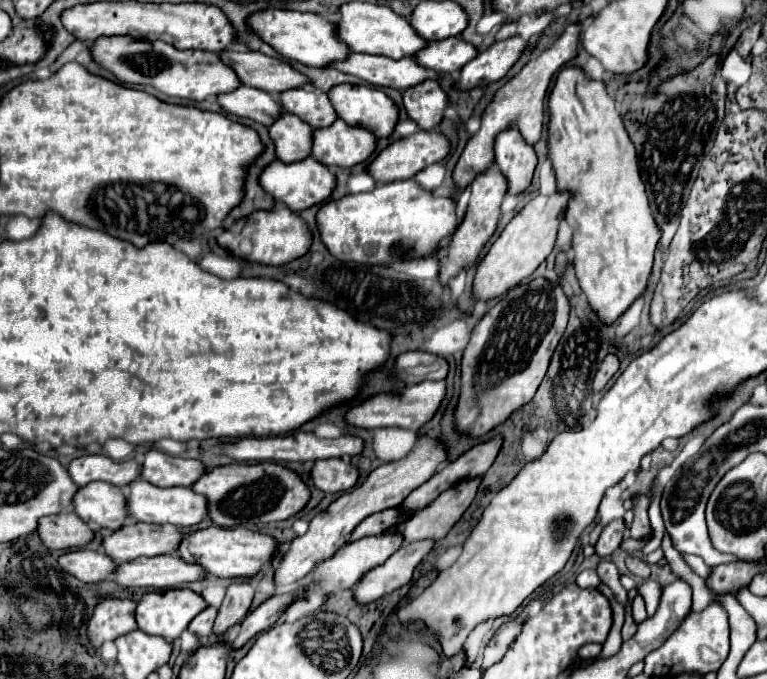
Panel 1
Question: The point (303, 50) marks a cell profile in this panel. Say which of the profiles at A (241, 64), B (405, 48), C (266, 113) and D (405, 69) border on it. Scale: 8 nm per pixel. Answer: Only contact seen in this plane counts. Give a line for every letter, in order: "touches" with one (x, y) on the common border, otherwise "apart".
A: touches (284, 57)
B: touches (341, 39)
C: apart
D: touches (340, 61)

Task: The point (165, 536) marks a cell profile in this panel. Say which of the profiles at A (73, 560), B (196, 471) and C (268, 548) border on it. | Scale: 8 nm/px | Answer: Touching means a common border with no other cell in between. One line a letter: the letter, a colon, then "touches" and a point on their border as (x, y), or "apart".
A: touches (109, 556)
B: apart
C: touches (180, 544)

